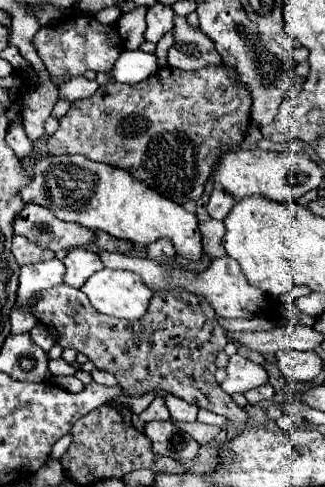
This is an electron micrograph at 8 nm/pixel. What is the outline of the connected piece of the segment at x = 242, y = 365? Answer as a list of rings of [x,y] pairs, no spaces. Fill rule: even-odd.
[[[232,355],[226,365],[226,379],[220,383],[226,393],[246,393],[248,389],[268,383],[266,369],[242,355]]]

